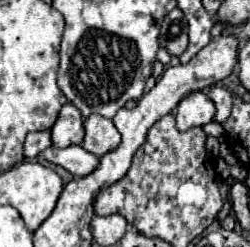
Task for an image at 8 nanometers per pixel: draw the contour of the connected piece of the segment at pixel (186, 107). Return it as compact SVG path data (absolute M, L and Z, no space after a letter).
M194 91L190 95L186 95L176 109L176 127L180 131L188 131L192 127L202 127L210 121L214 121L216 115L216 107L214 101L202 93L202 91Z

